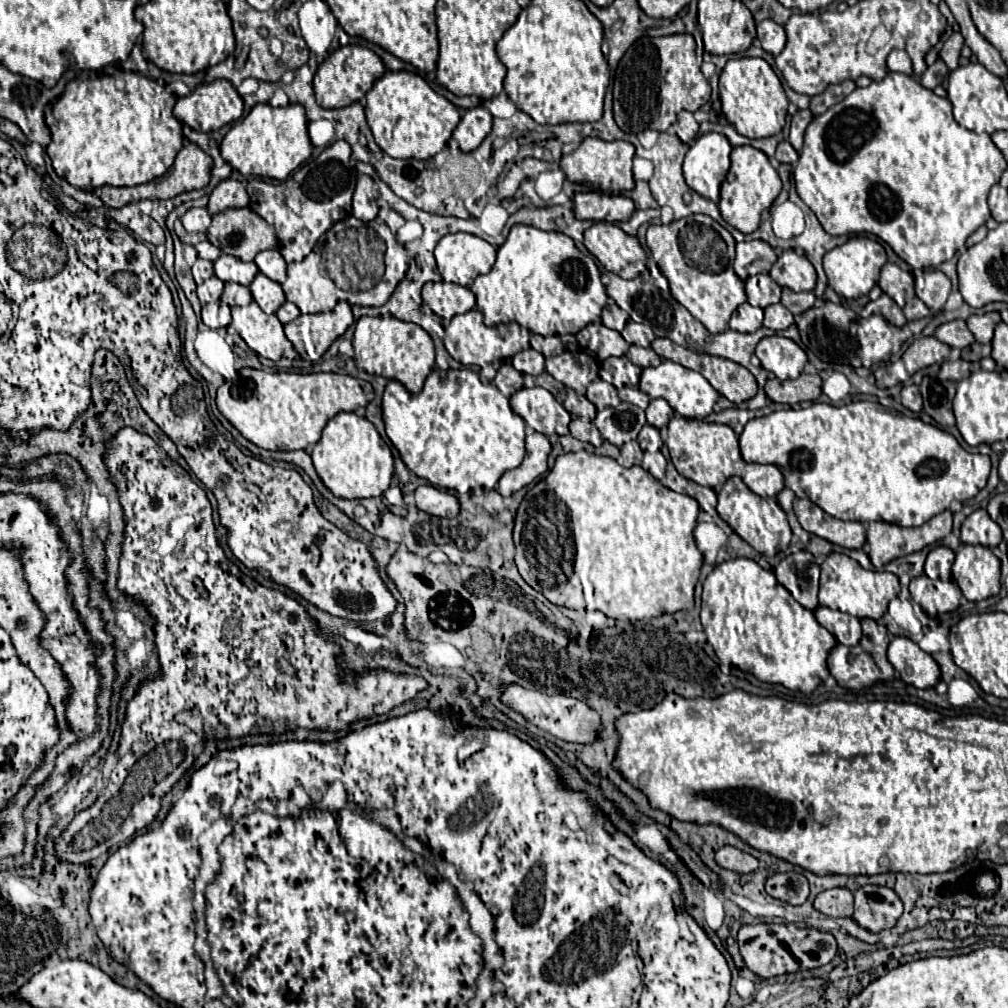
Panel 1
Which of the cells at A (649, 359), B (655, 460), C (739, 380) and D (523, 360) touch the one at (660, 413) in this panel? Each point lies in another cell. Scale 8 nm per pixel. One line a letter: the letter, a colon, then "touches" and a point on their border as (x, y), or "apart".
A: apart
B: apart
C: apart
D: apart

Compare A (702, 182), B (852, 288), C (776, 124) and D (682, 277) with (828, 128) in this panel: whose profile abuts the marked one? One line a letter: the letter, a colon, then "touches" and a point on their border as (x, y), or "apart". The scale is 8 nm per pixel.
A: apart
B: touches (867, 234)
C: apart
D: apart

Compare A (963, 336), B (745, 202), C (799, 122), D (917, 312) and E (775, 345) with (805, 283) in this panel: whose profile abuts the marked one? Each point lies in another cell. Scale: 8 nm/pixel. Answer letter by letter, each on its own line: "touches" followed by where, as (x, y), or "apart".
A: apart
B: apart
C: apart
D: apart
E: apart

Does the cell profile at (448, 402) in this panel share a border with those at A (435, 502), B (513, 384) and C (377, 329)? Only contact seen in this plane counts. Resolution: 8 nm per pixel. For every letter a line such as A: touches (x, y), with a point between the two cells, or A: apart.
A: touches (437, 487)
B: touches (500, 390)
C: touches (409, 390)

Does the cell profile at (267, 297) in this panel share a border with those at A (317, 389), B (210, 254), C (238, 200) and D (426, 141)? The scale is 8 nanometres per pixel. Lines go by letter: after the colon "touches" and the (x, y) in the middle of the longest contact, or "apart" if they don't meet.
A: apart
B: apart
C: apart
D: apart

